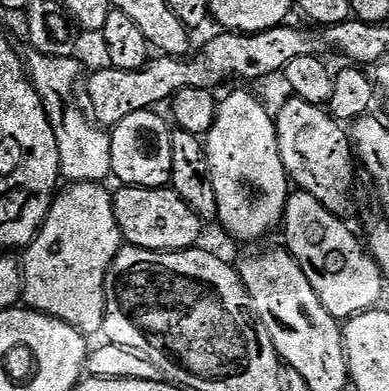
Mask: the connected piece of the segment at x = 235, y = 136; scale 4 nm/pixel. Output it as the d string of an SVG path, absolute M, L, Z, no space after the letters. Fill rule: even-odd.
M231 92L224 100L220 99L217 104L215 121L210 132L205 136L205 147L207 149L207 167L211 170L213 178L213 190L217 194L217 210L219 211L218 223L223 223L223 228L231 236L236 236L239 240L259 240L262 236L270 234L274 228L278 229L283 223L283 212L287 208L287 197L289 195L289 181L287 171L281 162L281 154L277 146L277 133L275 132L275 122L272 113L267 113L267 108L251 92Z

